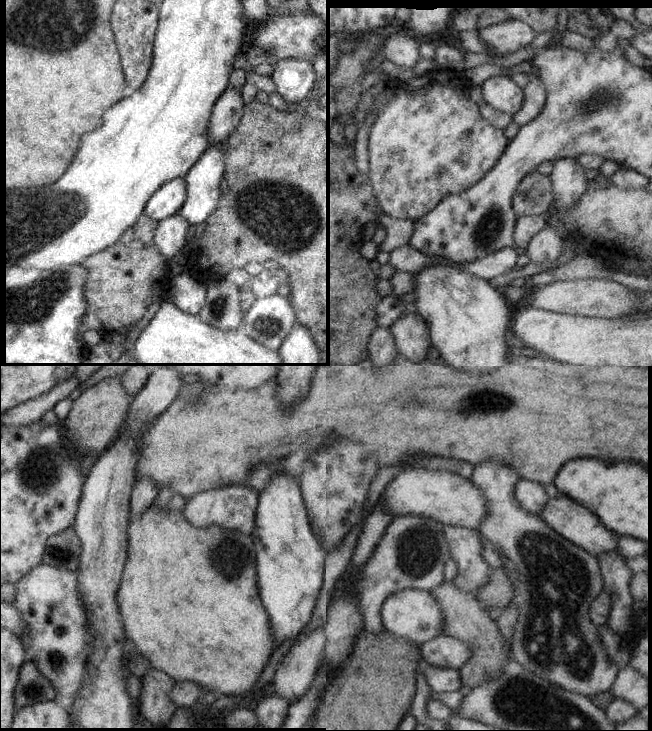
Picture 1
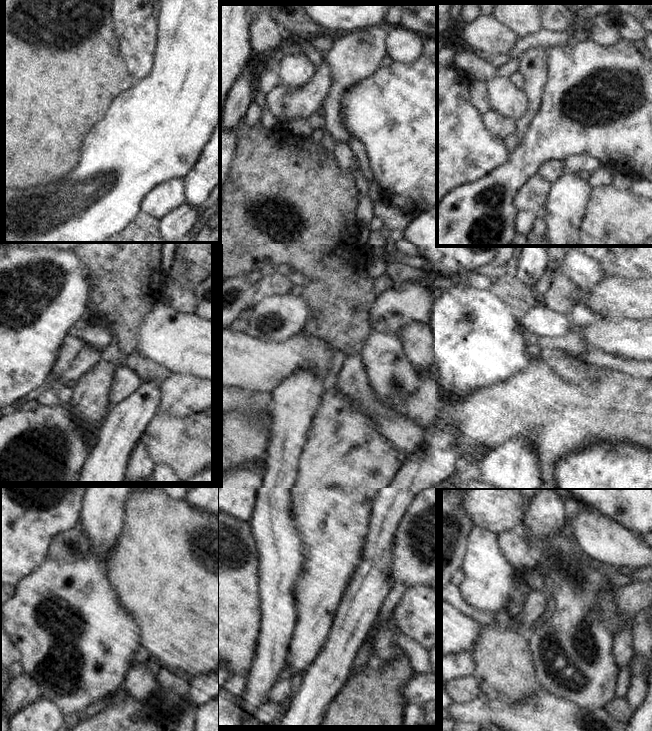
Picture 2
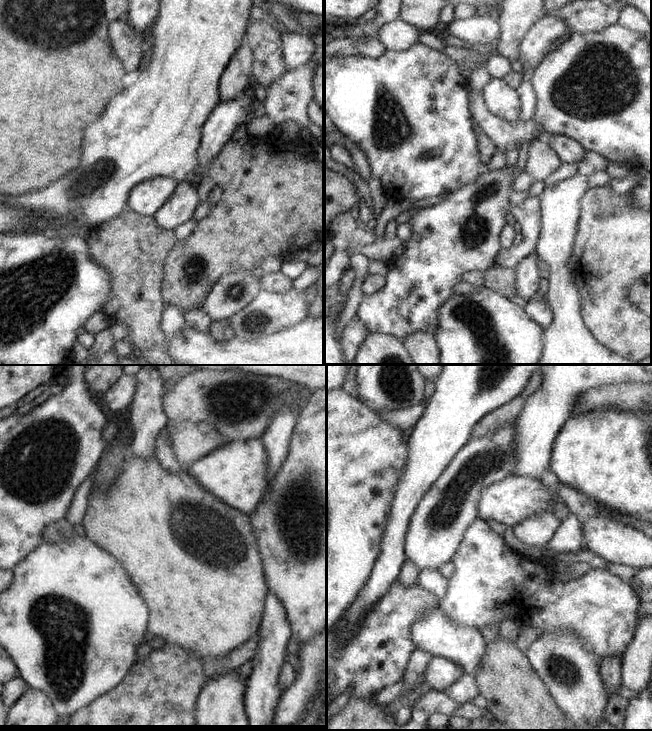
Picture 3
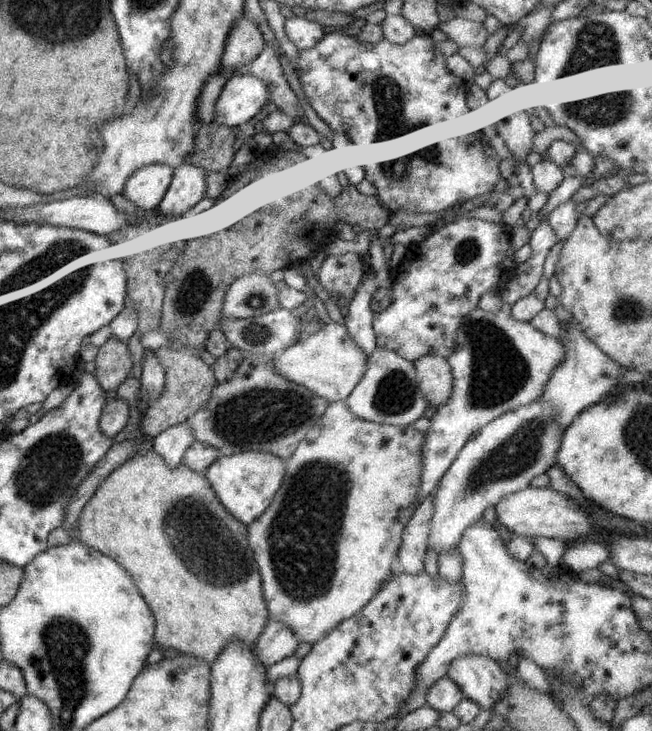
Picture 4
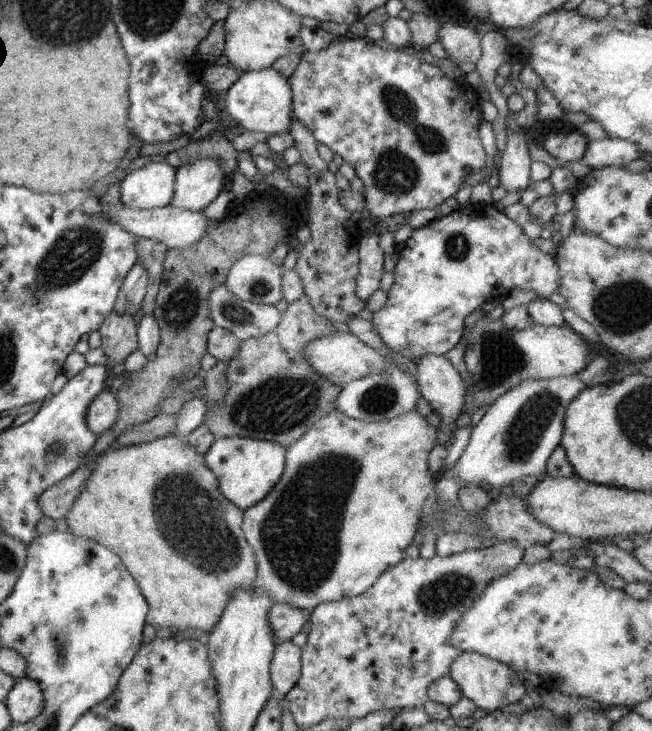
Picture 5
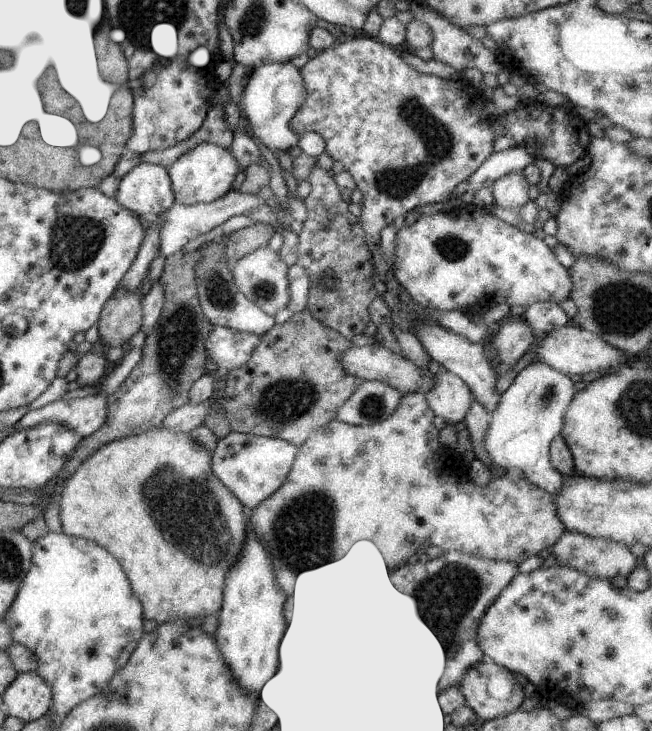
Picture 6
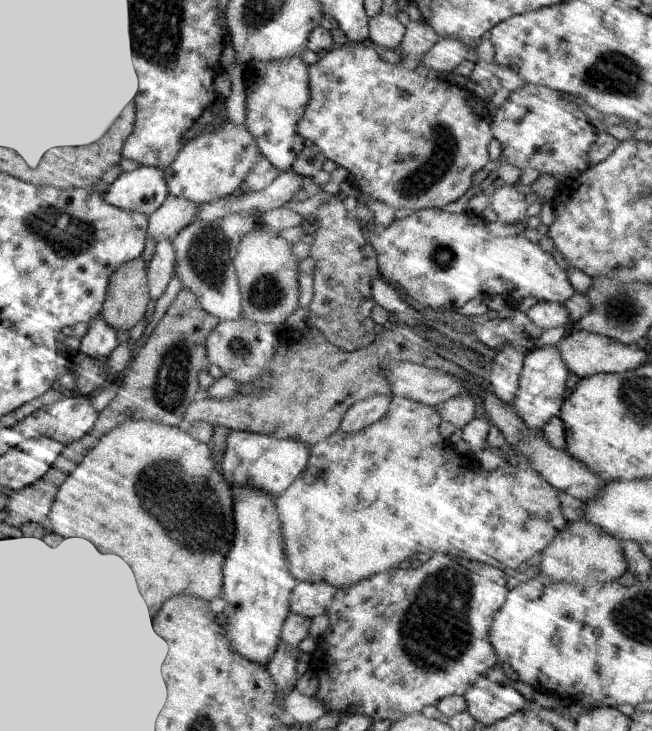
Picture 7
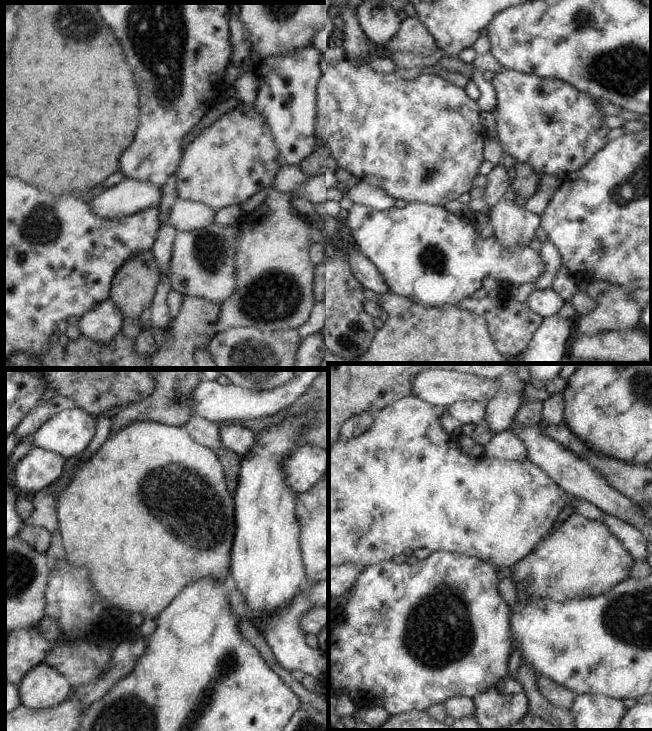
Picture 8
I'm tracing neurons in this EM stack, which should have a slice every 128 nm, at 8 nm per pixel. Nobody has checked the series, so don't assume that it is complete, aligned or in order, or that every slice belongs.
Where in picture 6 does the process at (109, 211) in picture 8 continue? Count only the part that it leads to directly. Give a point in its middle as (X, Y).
(146, 189)

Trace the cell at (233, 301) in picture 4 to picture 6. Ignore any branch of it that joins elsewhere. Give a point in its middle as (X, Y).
(263, 279)

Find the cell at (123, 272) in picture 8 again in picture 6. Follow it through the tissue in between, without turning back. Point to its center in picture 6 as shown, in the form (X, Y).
(119, 320)

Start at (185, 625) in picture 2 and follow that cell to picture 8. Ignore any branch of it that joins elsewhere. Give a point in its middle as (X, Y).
(150, 511)

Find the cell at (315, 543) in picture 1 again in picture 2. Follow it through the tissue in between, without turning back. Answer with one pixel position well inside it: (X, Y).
(281, 562)

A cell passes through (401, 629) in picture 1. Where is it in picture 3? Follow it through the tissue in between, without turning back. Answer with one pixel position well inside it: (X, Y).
(434, 633)

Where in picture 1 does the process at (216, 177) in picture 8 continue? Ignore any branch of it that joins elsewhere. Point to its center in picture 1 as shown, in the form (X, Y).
(170, 234)

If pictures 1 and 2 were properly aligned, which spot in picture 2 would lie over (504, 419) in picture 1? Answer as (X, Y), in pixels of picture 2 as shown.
(507, 425)

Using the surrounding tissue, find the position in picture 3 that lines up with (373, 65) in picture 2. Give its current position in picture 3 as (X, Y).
(367, 57)

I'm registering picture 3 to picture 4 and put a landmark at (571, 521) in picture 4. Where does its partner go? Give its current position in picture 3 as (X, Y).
(569, 509)

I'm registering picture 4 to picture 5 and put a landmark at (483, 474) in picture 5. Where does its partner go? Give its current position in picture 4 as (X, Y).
(485, 481)

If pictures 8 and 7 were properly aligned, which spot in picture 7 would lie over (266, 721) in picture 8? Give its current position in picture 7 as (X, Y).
(259, 715)

